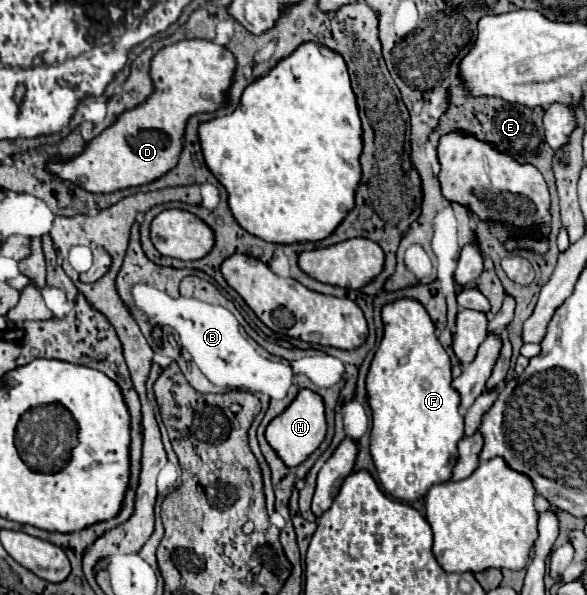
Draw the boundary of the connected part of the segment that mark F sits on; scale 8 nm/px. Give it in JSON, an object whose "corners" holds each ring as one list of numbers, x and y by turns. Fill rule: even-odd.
{"corners":[[399,298,395,302,389,302,389,304,383,304,381,308,381,318,383,318,383,338,381,338,381,344,375,352,375,358,371,362,371,368,369,368,369,374,367,374,367,394,369,394,369,406,371,406,371,456,373,456,373,462,375,462,375,468,377,468,377,476,381,480,381,486,395,498,401,498,405,502,413,502,417,498,423,498,429,490,429,486,433,484,439,484,439,482,447,482,449,476,451,476,451,468,457,460,457,442,463,438,463,416,459,414,459,394,451,388,451,362,449,362,449,356,447,352,443,350,443,346,439,344,437,336,435,336,435,324,431,320,431,316,427,314,425,306,419,302,419,300,409,300,409,298],[409,474,415,474,415,482,409,484,407,482,407,476]]}

